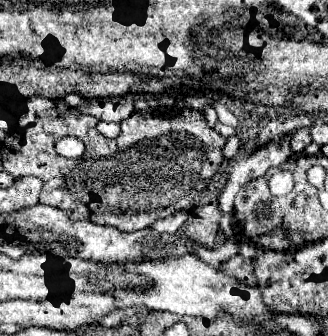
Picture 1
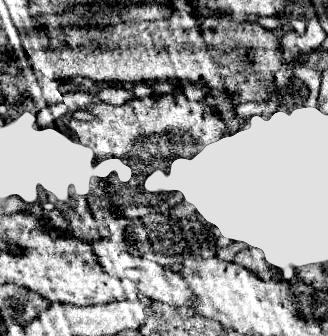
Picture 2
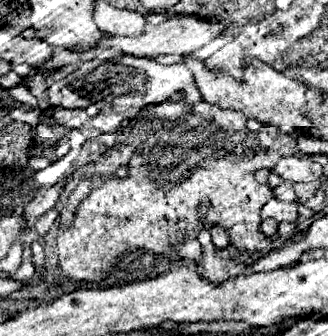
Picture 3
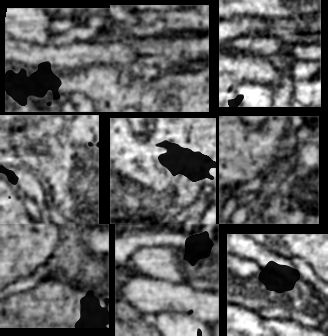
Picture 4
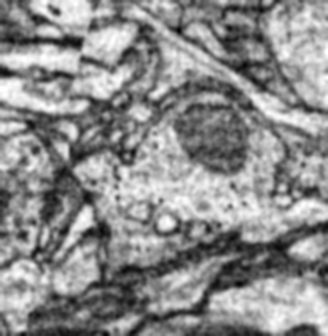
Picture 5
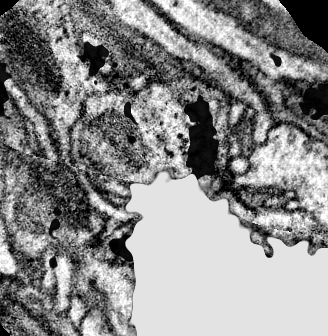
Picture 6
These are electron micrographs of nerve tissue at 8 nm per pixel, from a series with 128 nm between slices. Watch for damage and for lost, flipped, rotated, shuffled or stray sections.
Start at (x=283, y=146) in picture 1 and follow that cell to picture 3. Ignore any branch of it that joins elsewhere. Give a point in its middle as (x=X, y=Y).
(x=45, y=176)

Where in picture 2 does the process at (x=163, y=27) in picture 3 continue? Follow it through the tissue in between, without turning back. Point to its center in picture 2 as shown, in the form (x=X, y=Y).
(x=60, y=323)

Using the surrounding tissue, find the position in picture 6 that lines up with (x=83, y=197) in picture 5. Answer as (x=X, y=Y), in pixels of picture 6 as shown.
(x=239, y=197)

